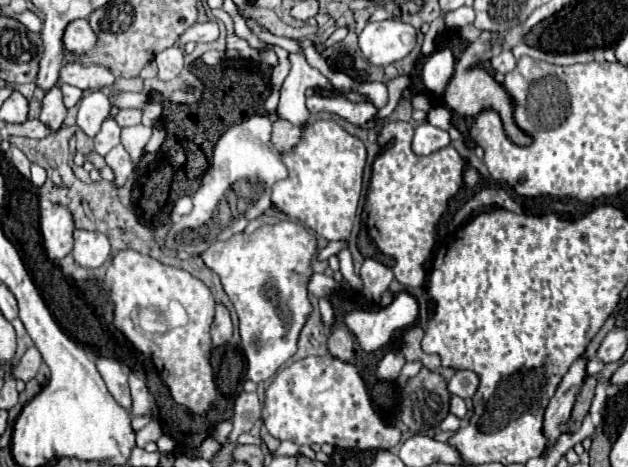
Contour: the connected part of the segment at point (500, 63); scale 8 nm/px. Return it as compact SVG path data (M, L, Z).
M506 50L506 52L498 54L498 56L494 56L490 62L492 62L494 70L496 70L496 72L502 72L502 74L512 72L512 70L514 70L514 66L516 66L516 58L512 56L512 52L510 52L510 50Z

